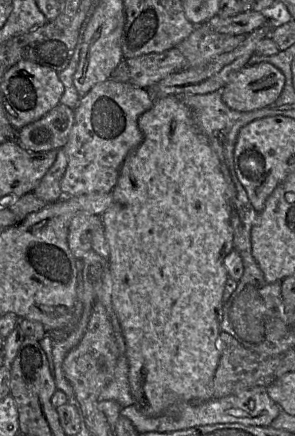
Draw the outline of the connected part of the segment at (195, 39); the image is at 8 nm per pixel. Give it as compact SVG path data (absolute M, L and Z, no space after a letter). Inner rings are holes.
M206 23L195 26L194 31L175 47L187 60L187 68L207 64L216 56L238 47L247 34L230 35L213 31Z

